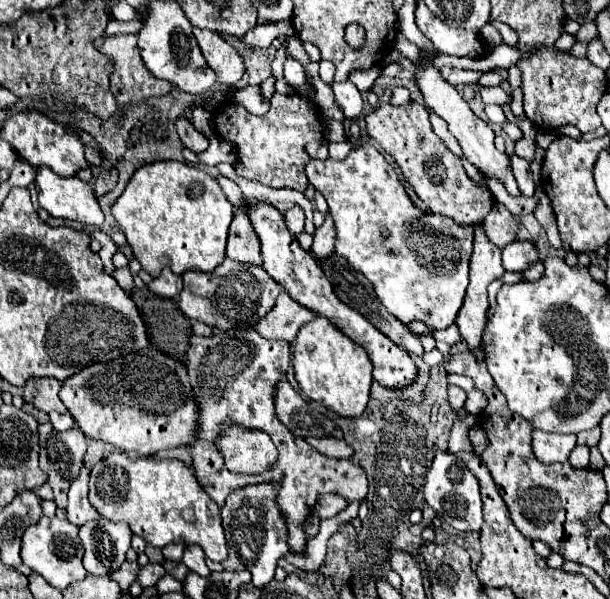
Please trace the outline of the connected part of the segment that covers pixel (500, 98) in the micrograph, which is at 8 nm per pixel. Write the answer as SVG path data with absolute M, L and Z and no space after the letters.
M477 84L477 88L479 88L479 94L481 94L485 104L499 104L499 106L503 106L503 104L511 102L511 98L499 86L481 86L481 84Z

